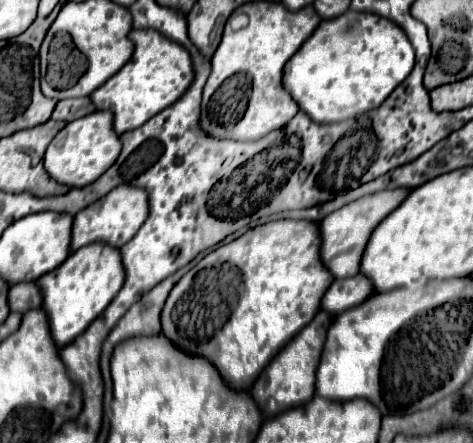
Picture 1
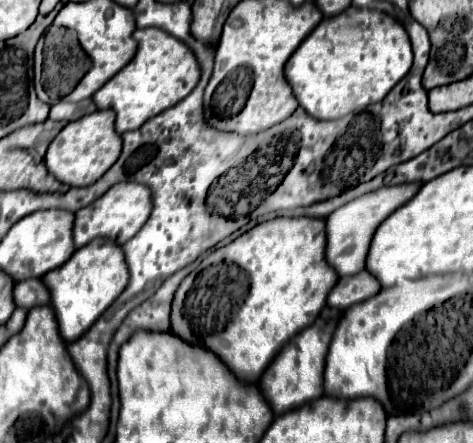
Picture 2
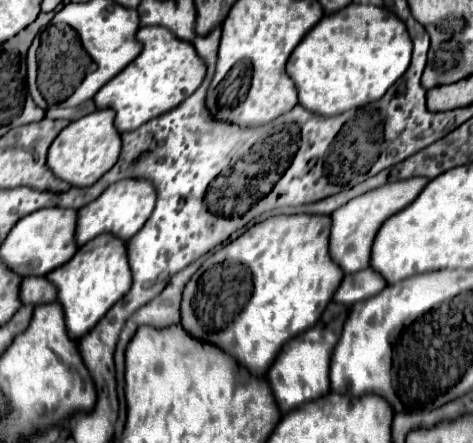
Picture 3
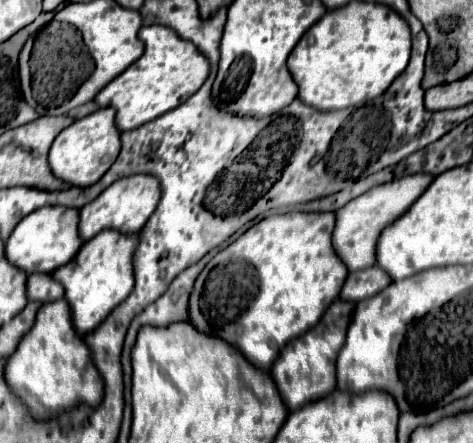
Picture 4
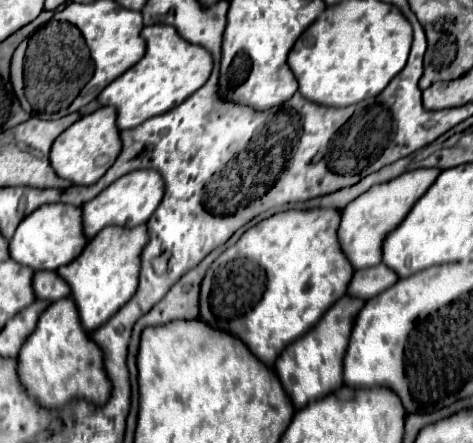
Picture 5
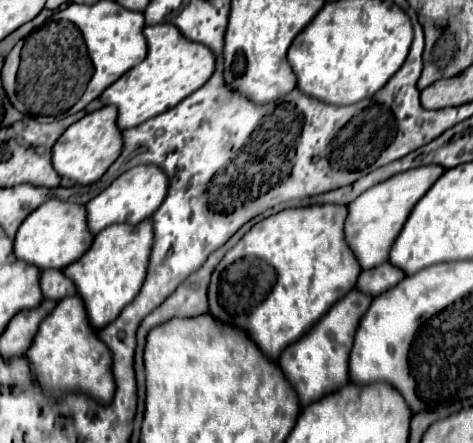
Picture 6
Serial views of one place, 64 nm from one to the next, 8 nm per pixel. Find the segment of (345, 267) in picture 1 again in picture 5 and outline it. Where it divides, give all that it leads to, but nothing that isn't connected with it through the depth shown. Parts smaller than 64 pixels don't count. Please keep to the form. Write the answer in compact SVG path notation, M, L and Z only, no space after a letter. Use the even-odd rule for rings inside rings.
M420 168L416 172L404 172L404 176L398 176L396 180L388 180L384 184L372 186L368 192L352 200L344 210L342 210L342 222L340 222L340 244L348 260L356 270L360 268L370 268L382 262L382 244L386 236L406 218L406 214L412 210L412 206L424 196L424 192L434 184L438 178L440 170L438 168Z

